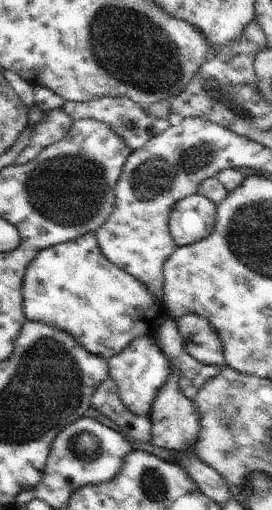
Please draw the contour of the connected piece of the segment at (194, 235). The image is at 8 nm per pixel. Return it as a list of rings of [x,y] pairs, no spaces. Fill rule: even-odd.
[[[189,195],[171,207],[169,229],[178,247],[209,237],[217,221],[217,204],[201,195]]]

